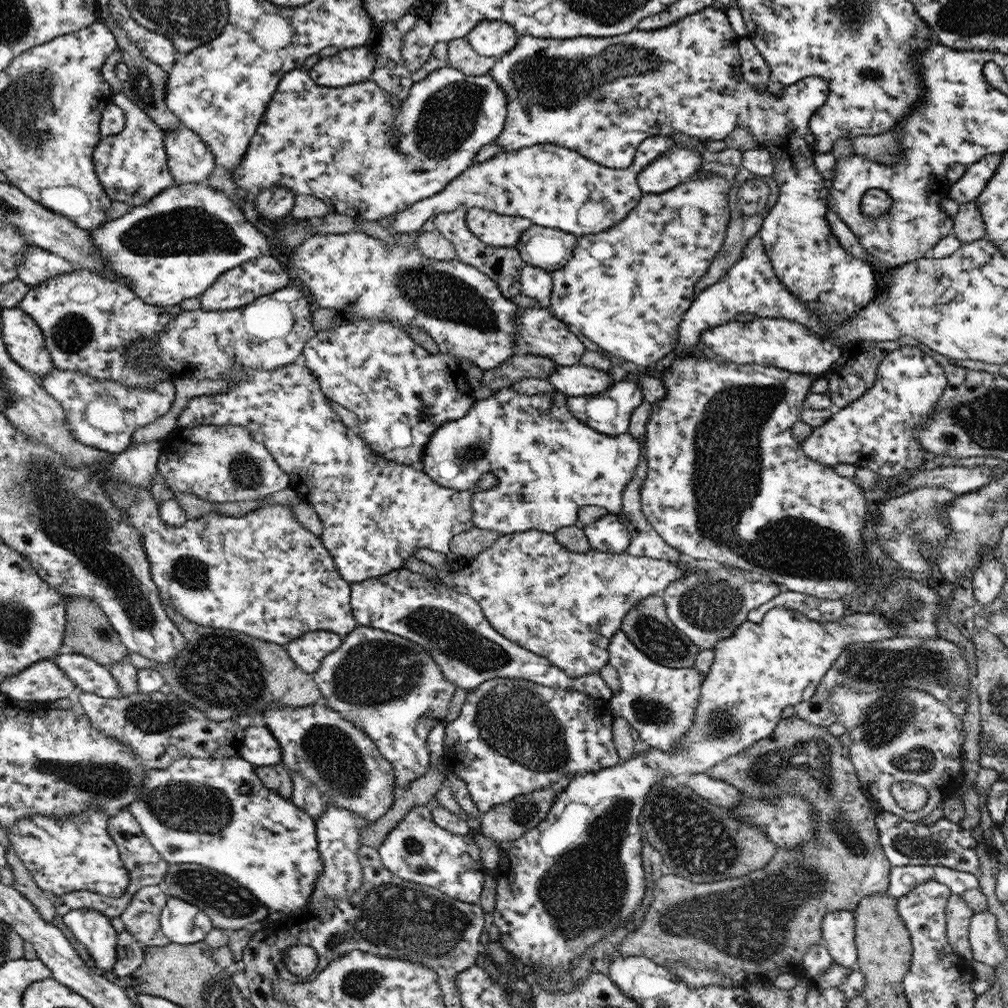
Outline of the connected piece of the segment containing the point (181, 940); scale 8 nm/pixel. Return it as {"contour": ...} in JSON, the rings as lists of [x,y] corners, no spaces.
{"contour":[[[167,897],[160,915],[162,933],[176,944],[194,944],[204,941],[213,930],[210,917],[200,907],[179,899]]]}

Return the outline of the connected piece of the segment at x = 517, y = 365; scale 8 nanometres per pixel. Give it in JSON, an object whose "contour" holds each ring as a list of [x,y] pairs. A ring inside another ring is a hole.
{"contour":[[[512,355],[502,364],[485,370],[481,378],[482,386],[499,391],[501,388],[511,387],[521,378],[548,379],[554,367],[558,365],[553,360],[536,355]]]}

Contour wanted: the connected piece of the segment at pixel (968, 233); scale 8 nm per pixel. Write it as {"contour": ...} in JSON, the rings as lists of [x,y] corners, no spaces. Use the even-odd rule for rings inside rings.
{"contour":[[[975,202],[965,203],[953,217],[953,236],[960,242],[970,244],[984,237],[985,226]]]}

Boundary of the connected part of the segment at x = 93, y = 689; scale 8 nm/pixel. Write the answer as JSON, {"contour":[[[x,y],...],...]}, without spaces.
{"contour":[[[79,653],[60,654],[54,658],[54,664],[71,678],[78,691],[108,699],[120,697],[119,684],[111,676],[110,669],[92,660],[92,657]]]}

